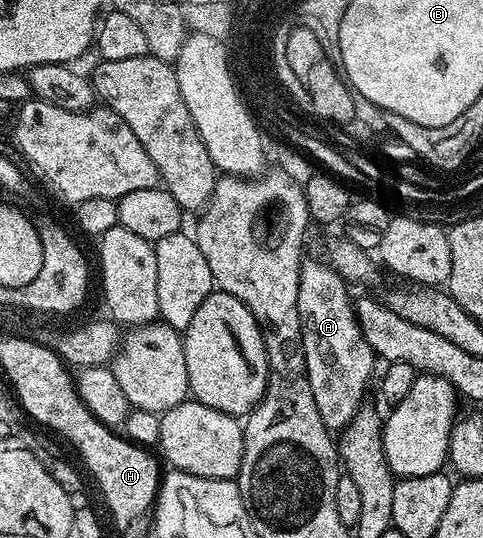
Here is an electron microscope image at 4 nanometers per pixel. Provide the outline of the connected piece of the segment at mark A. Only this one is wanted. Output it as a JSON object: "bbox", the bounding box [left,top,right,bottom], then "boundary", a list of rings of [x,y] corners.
{"bbox":[299,257,375,432],"boundary":[[[306,257],[301,263],[301,275],[299,276],[299,316],[301,317],[301,331],[303,332],[303,356],[307,360],[307,380],[311,380],[311,396],[315,396],[315,408],[319,408],[319,416],[323,416],[323,424],[331,432],[340,432],[348,426],[349,422],[362,409],[365,398],[365,389],[369,386],[369,381],[374,381],[375,370],[373,374],[373,362],[375,363],[375,355],[373,349],[367,344],[367,340],[361,331],[361,325],[357,319],[354,299],[349,299],[350,287],[344,278],[339,276],[339,272],[329,265],[328,261],[321,260],[316,262],[315,259]]]}

